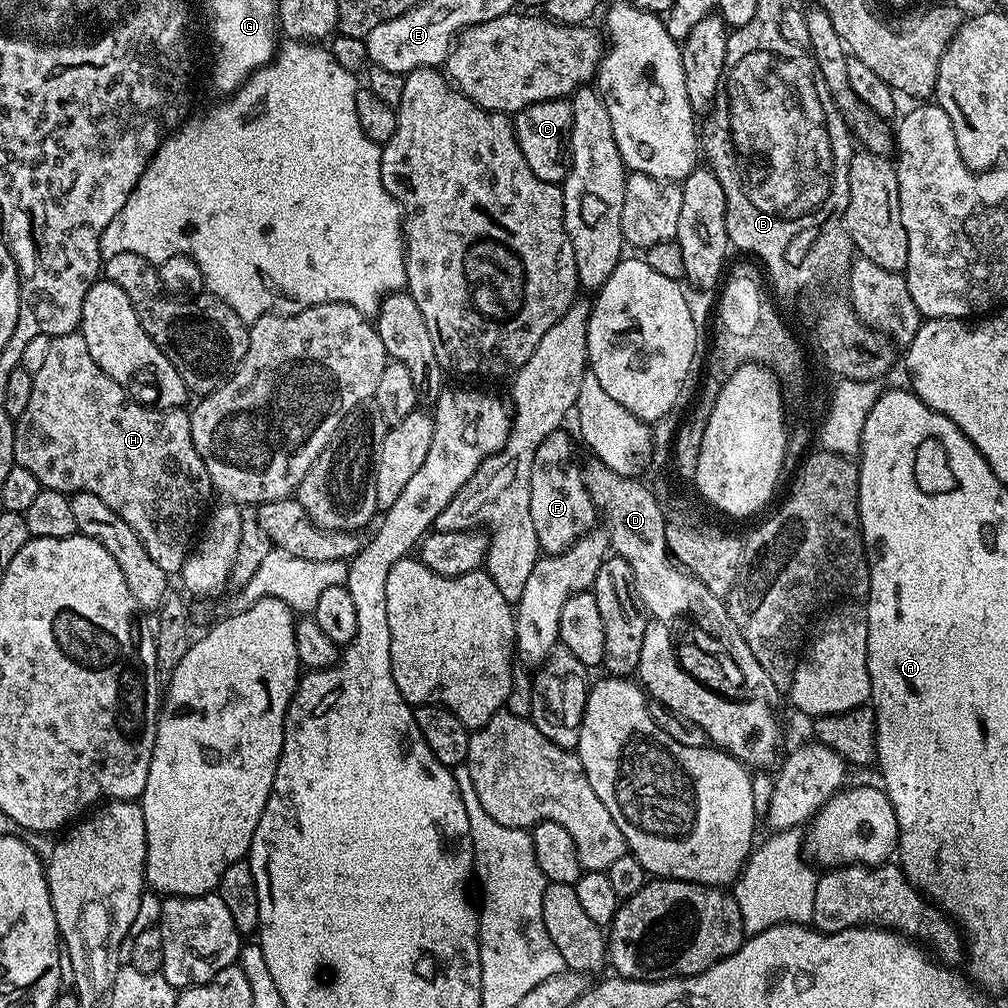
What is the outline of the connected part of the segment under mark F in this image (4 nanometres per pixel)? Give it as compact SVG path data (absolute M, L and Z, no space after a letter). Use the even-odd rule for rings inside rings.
M564 430L551 432L546 442L538 446L538 454L534 454L534 466L530 470L530 518L534 518L534 534L538 534L540 551L544 554L566 550L571 544L578 542L578 538L597 527L598 509L584 485L582 464L581 461L576 461L576 448Z

